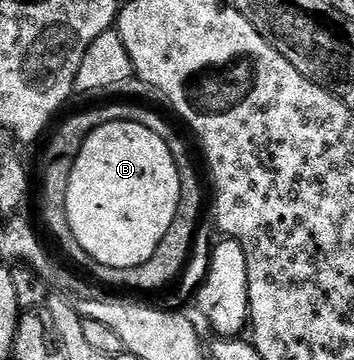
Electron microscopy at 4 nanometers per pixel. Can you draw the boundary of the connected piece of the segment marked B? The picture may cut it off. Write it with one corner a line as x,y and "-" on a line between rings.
115,120
106,126
98,126
98,130
94,130
94,134
90,134
90,138
86,138
86,142
70,170
70,186
66,190
68,225
70,230
74,230
74,238
78,238
78,246
82,246
82,250
86,250
86,254
90,254
90,258
102,262
102,266
114,266
115,268
142,266
142,262
154,258
154,250
158,250
162,238
166,238
166,230
170,230
170,226
174,222
174,214
178,214
178,202
181,194
182,182
178,174
178,166
174,162
174,154
170,154
170,146
166,146
166,142
162,142
162,138
158,138
158,134
154,134
154,130
146,130
146,126
138,126
138,122

